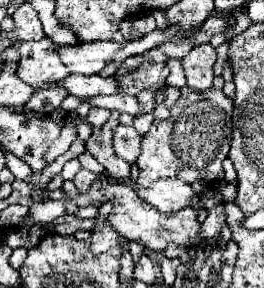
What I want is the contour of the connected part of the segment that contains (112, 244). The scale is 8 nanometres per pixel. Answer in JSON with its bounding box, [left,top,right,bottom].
[92,202,120,254]

